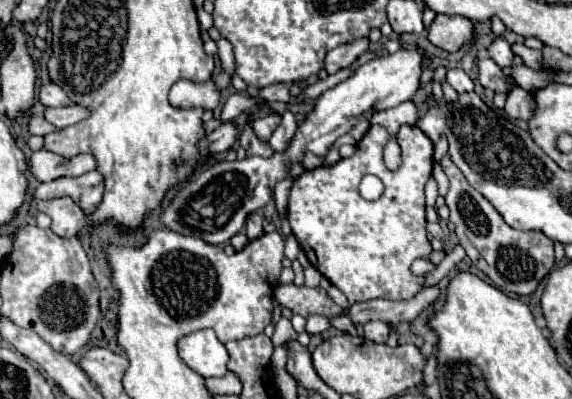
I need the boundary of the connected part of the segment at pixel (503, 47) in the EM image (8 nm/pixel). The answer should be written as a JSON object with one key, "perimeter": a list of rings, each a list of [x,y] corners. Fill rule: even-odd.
{"perimeter":[[[495,38],[487,52],[489,52],[489,58],[497,62],[497,66],[501,66],[501,68],[513,66],[513,52],[505,38]]]}

